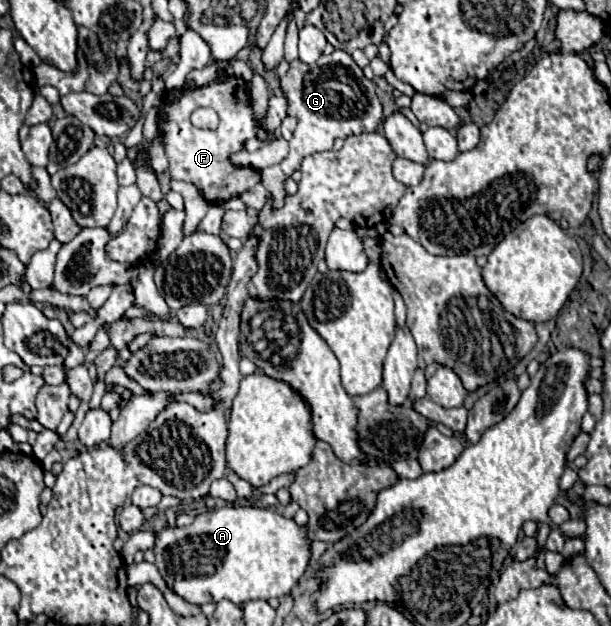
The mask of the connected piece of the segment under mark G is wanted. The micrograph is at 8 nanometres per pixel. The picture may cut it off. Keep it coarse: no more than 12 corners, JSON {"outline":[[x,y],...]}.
{"outline":[[346,51],[280,79],[298,125],[262,171],[276,207],[306,155],[382,123],[376,85]]}

